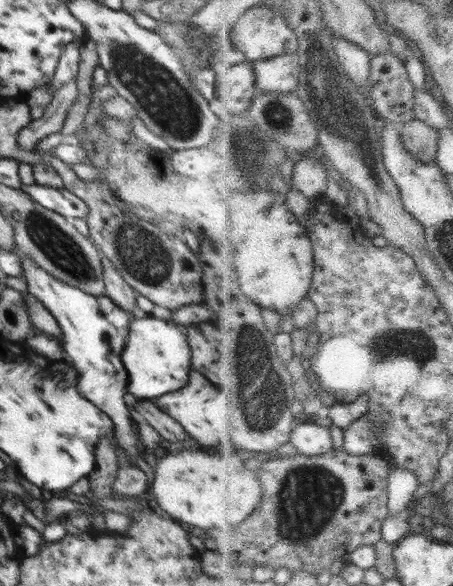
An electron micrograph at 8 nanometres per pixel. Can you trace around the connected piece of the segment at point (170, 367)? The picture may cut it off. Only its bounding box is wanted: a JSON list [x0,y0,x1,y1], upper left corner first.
[121,315,190,400]

